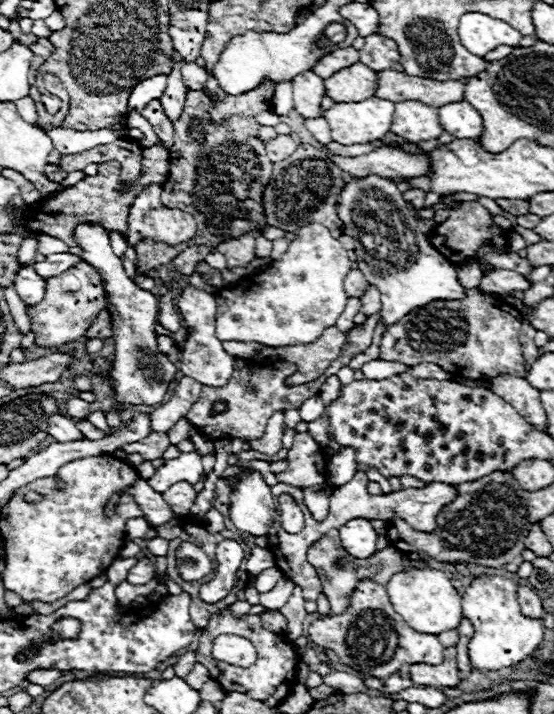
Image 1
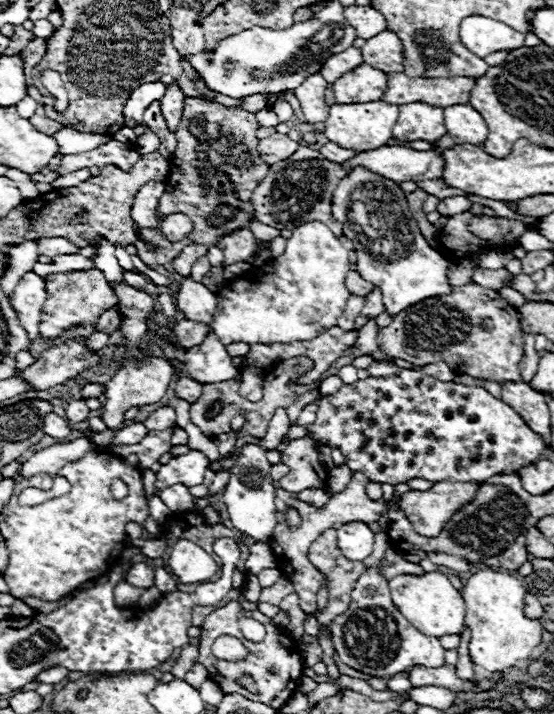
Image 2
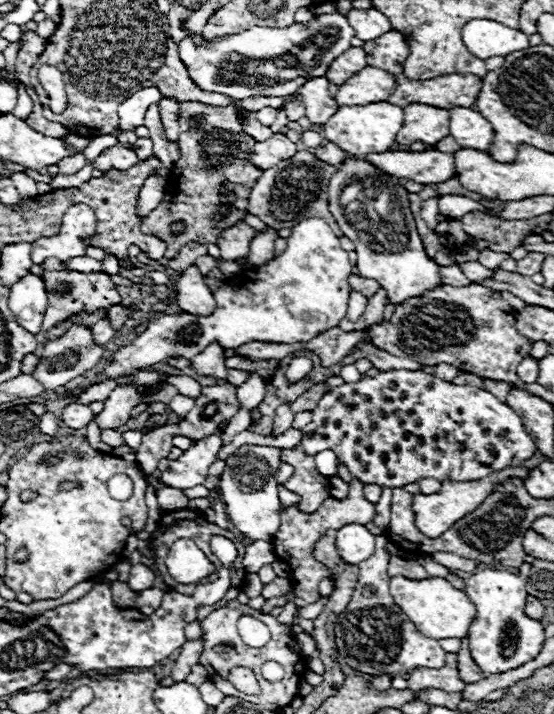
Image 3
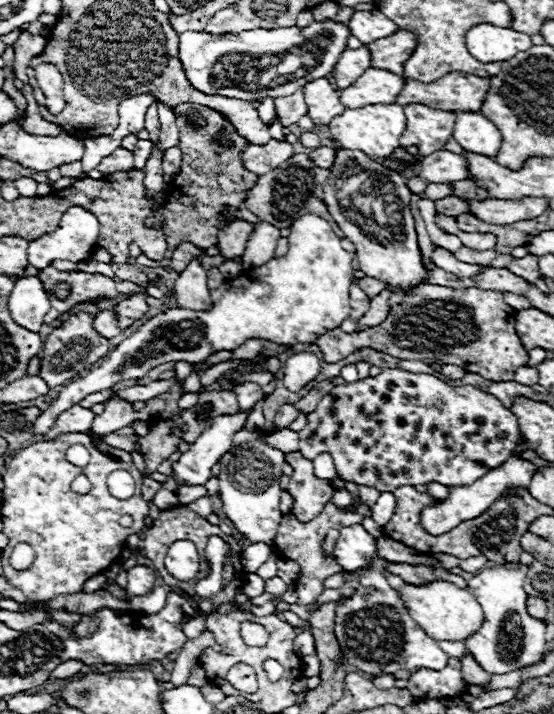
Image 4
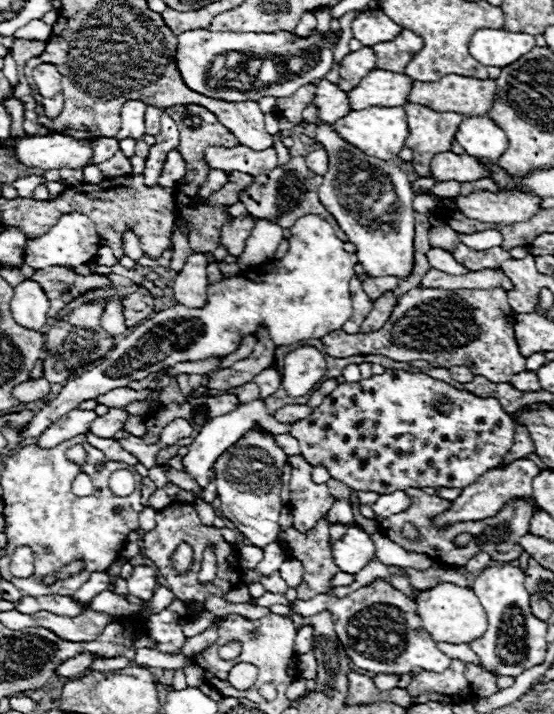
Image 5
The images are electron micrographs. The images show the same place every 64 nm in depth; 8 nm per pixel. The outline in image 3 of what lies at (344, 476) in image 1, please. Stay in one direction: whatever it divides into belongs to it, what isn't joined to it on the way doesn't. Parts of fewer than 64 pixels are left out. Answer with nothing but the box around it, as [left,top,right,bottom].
[330,476,348,498]

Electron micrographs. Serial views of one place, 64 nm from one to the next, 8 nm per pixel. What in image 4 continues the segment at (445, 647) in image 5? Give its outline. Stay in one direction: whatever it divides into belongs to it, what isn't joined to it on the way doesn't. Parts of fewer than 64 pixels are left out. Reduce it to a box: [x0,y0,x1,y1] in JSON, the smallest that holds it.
[440,642,466,658]

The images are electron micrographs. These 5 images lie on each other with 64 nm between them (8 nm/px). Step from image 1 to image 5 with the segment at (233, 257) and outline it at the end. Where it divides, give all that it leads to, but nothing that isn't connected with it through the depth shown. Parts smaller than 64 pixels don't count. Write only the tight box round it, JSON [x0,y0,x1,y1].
[220,216,254,256]

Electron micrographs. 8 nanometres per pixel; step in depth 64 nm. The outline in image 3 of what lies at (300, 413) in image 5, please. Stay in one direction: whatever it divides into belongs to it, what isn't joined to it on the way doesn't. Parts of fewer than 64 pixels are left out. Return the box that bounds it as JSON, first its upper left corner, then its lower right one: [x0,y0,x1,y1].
[270,404,294,438]

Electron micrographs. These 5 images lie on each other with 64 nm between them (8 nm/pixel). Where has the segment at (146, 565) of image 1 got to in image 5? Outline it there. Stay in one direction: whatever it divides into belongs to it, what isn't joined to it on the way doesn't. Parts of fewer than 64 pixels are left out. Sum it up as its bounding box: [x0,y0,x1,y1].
[128,566,156,600]

